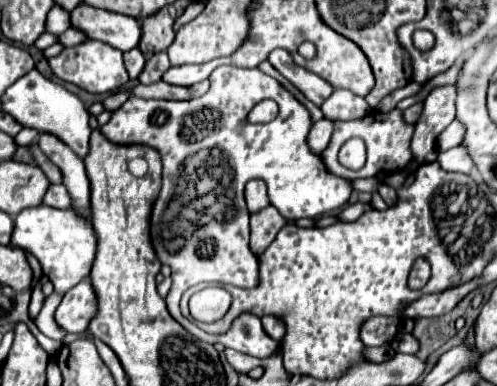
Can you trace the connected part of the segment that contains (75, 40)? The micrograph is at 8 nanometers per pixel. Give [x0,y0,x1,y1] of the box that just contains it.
[57,28,87,46]

